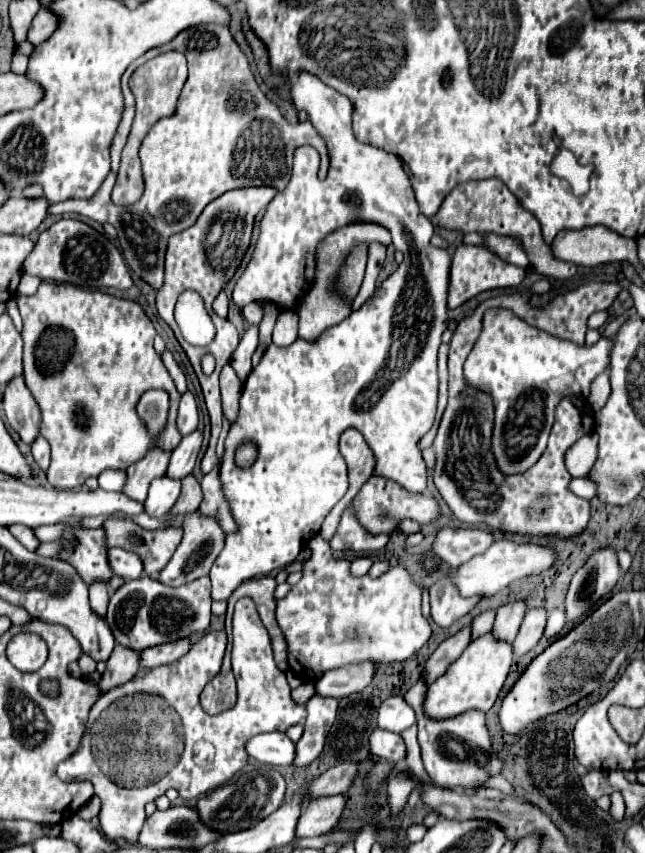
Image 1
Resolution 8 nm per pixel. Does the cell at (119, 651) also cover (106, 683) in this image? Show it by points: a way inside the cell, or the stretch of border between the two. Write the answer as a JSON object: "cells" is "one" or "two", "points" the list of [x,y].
{"cells":"one","points":[[112,683]]}

